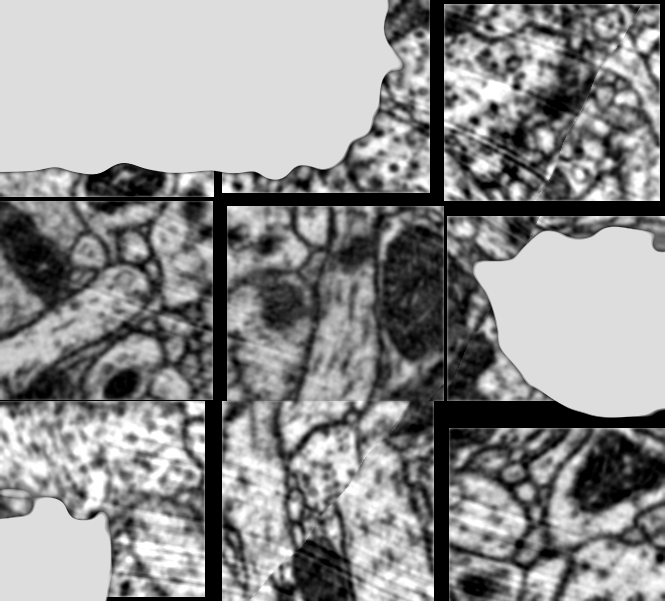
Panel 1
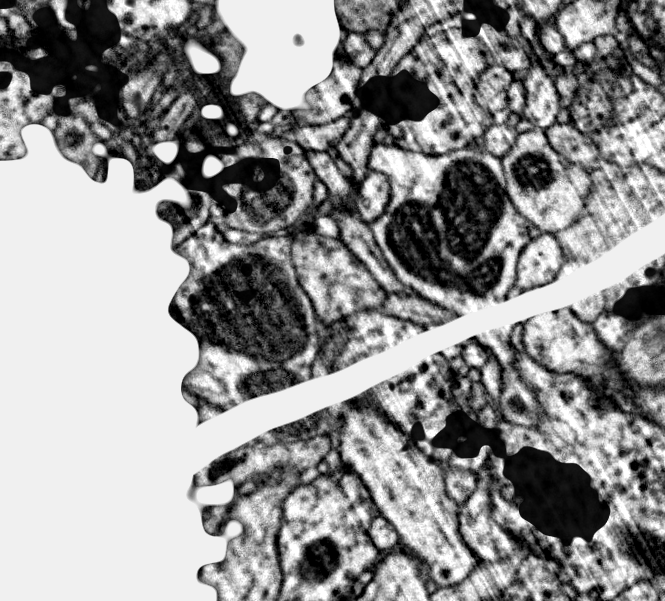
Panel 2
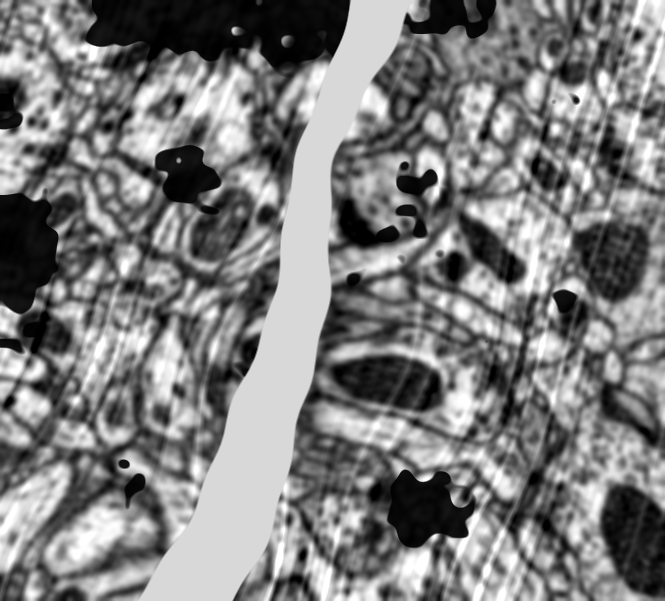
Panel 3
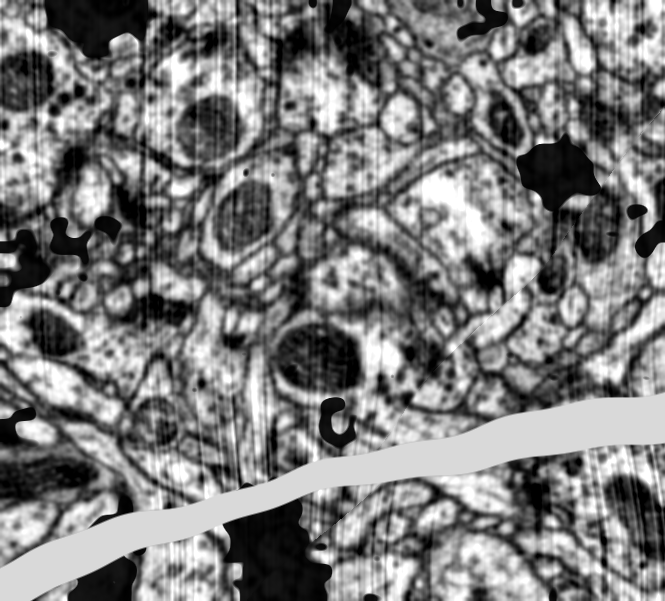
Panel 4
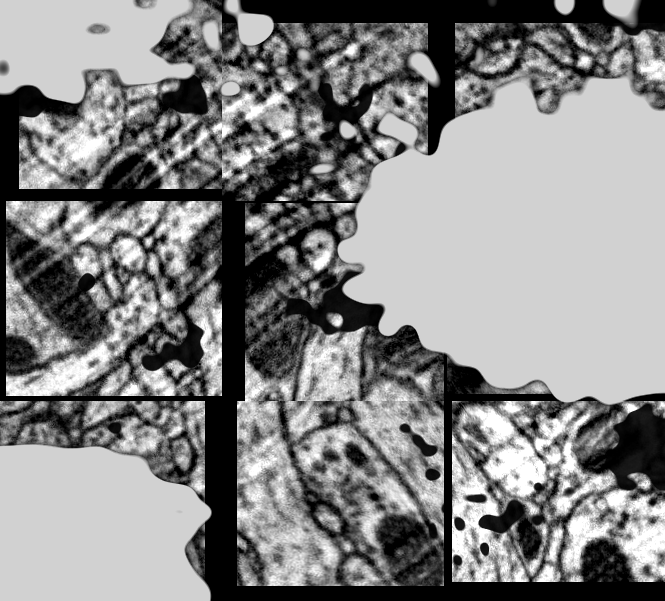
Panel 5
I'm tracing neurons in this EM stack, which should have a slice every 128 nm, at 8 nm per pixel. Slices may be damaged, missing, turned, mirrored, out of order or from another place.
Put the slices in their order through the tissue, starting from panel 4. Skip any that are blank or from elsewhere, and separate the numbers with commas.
4, 3, 2, 1, 5

